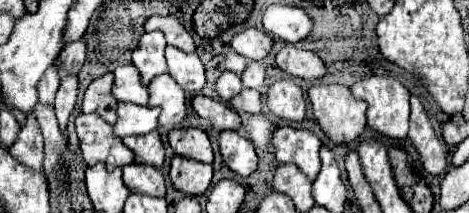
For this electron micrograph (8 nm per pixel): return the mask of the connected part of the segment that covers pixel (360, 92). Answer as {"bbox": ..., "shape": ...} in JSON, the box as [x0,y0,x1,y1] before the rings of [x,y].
{"bbox":[351,75,409,139],"shape":[[[391,75],[357,81],[351,93],[369,103],[367,125],[387,137],[403,139],[409,129],[409,89]]]}

